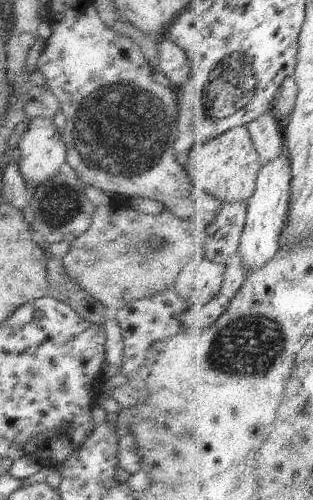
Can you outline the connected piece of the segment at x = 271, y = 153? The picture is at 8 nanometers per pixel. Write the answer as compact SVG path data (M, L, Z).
M274 109L250 122L248 128L264 164L274 162L288 151L284 126Z

